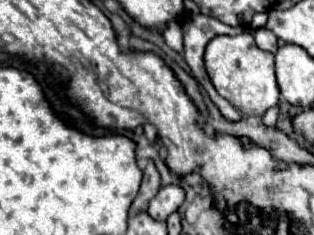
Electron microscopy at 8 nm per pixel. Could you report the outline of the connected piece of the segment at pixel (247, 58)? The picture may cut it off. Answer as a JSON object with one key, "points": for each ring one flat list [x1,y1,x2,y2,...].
{"points":[[247,31,233,37,219,35,211,39,205,49,205,69,217,93,227,99,233,107,237,107,243,115,263,115,269,107,279,101,275,57,273,53,261,51,255,45,253,35]]}

